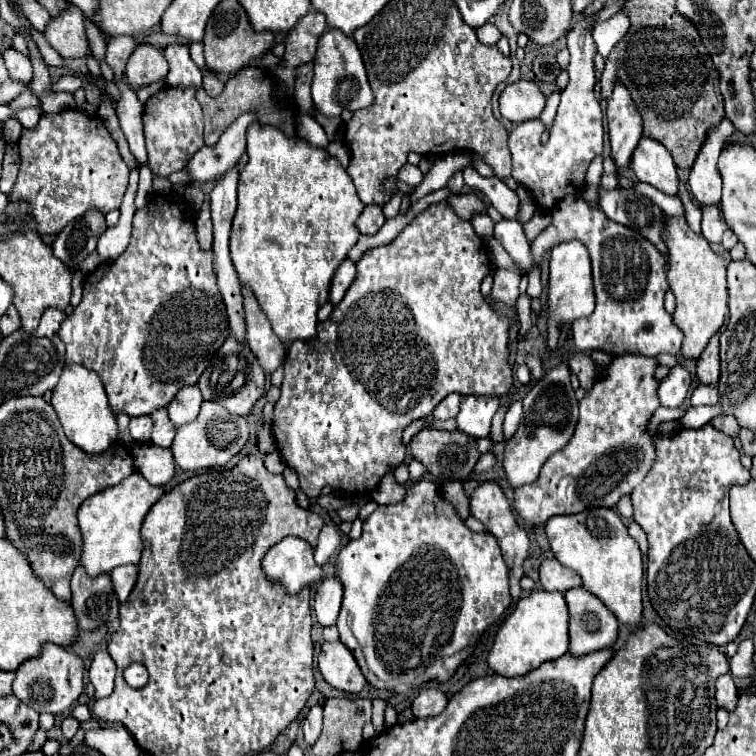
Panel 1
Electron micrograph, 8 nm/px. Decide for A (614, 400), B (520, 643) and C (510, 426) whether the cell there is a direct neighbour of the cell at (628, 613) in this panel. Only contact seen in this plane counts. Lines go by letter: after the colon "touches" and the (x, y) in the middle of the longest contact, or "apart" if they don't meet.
A: touches (577, 513)
B: apart
C: apart

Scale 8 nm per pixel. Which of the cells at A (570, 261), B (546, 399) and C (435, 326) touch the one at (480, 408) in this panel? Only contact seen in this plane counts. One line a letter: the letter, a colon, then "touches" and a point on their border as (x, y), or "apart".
A: apart
B: apart
C: touches (481, 394)

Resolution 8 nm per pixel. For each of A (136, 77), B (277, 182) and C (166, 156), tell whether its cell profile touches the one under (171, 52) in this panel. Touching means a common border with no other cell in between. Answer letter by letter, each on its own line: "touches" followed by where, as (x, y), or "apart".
A: touches (167, 64)
B: apart
C: touches (178, 88)

